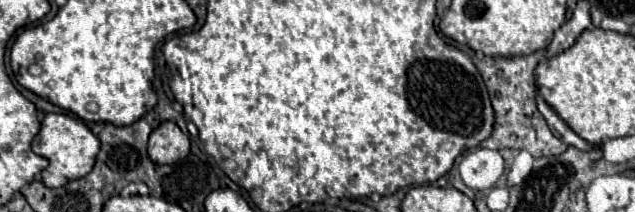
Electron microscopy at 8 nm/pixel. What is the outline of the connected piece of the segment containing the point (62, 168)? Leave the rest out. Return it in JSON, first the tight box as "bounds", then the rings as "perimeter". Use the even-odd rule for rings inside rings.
{"bounds":[33,113,101,187],"perimeter":[[[47,113],[41,123],[39,135],[33,139],[33,151],[49,159],[49,167],[41,173],[41,181],[47,187],[63,187],[73,179],[85,177],[93,169],[99,149],[101,149],[99,137],[81,119],[65,113]]]}

